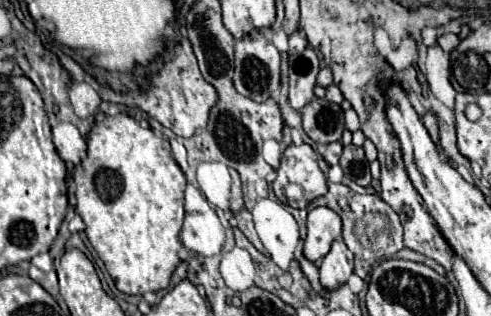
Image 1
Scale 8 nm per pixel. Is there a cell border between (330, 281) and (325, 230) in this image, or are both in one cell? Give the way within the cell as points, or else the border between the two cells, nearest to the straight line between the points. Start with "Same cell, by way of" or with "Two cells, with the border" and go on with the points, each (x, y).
Two cells, with the border (318, 265), (320, 265), (321, 260), (325, 257), (325, 254), (329, 253), (329, 250), (331, 249), (333, 242), (342, 237)

